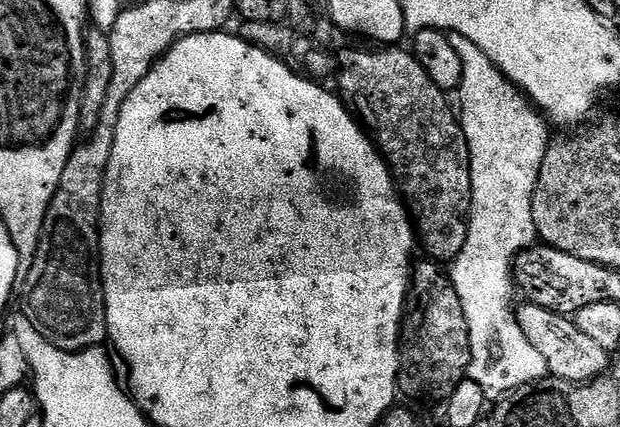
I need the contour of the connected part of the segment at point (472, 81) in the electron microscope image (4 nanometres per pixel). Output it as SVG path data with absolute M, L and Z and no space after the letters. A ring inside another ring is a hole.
M455 32L449 33L449 37L464 66L464 78L456 90L456 97L458 96L460 123L470 151L472 198L468 213L468 238L464 242L464 250L460 250L458 257L452 261L448 275L456 286L456 294L460 294L460 306L464 306L464 318L470 331L469 379L478 383L487 397L502 398L507 392L515 392L520 386L545 380L550 370L548 362L544 362L544 358L536 351L536 346L532 346L524 330L520 330L513 296L516 296L514 259L525 248L531 247L538 235L532 218L532 198L540 166L544 162L546 145L550 143L552 136L551 133L546 133L548 124L541 111L493 64L488 54L484 54L484 50L476 46L476 42L468 42L468 38Z

